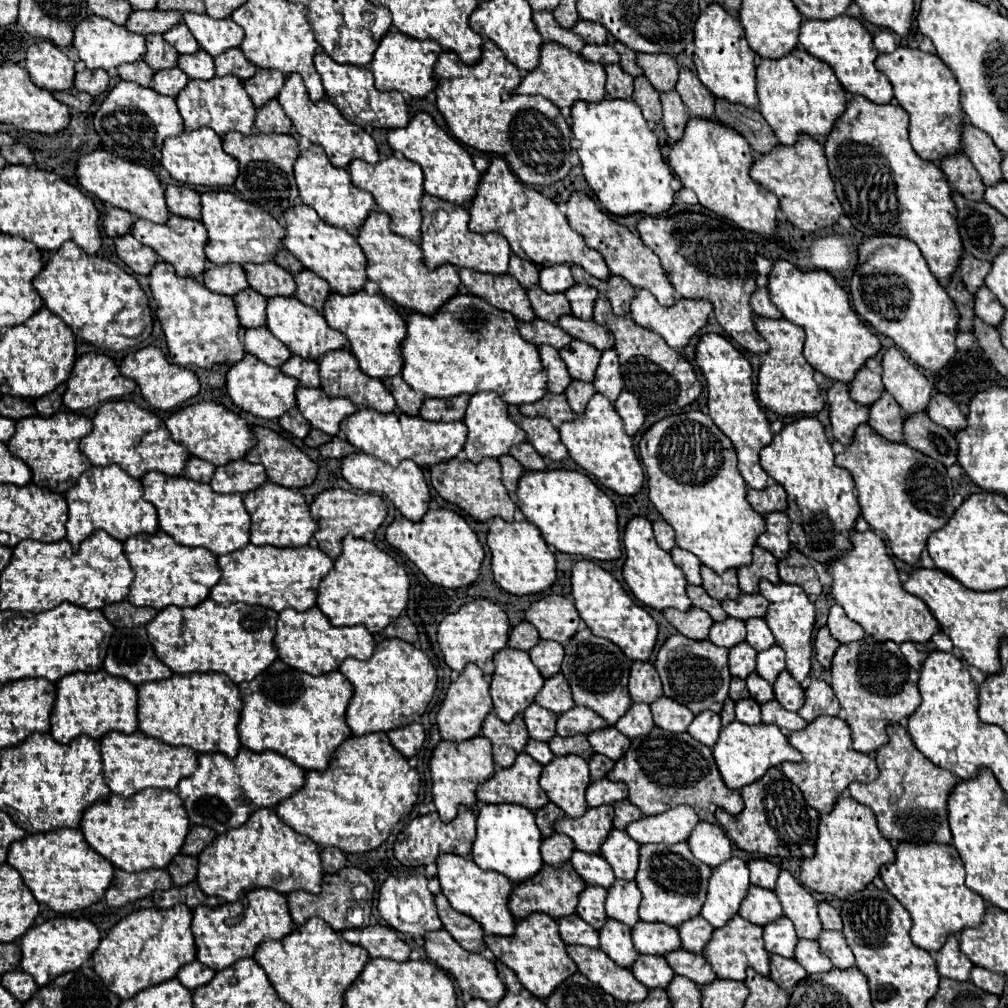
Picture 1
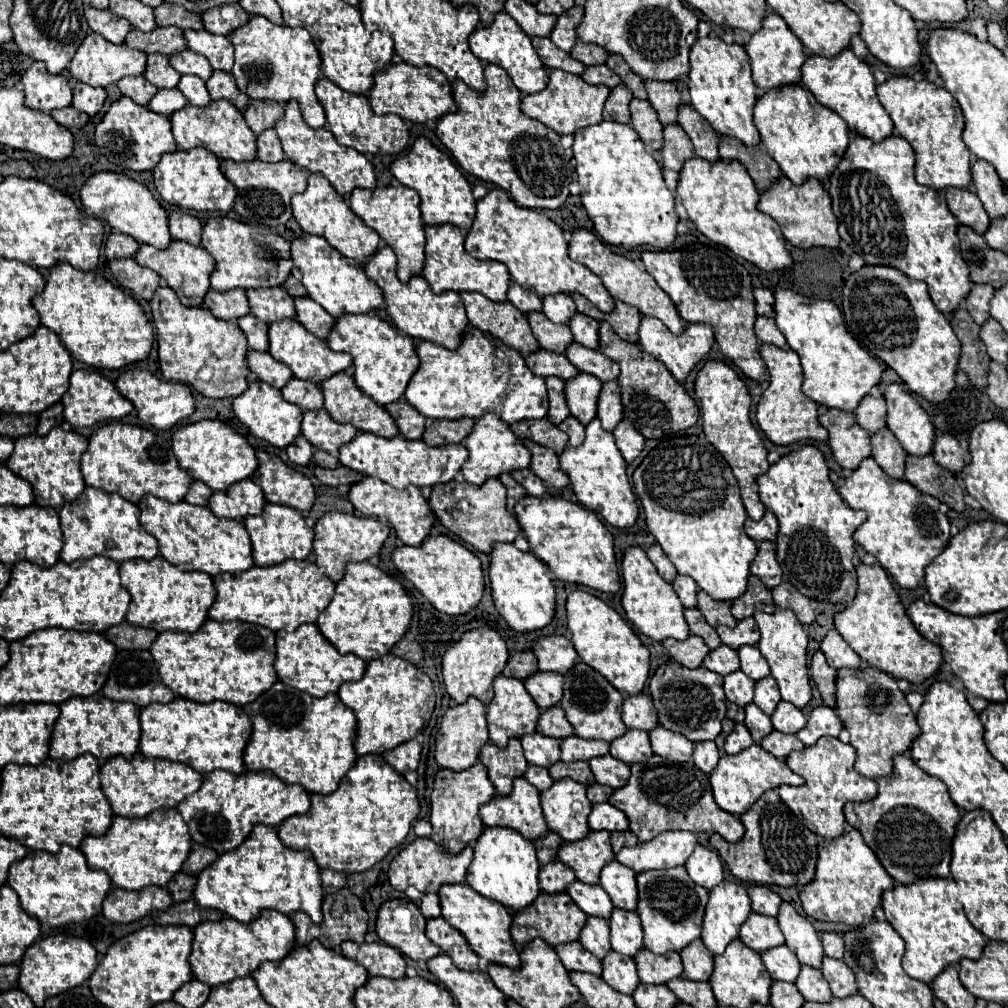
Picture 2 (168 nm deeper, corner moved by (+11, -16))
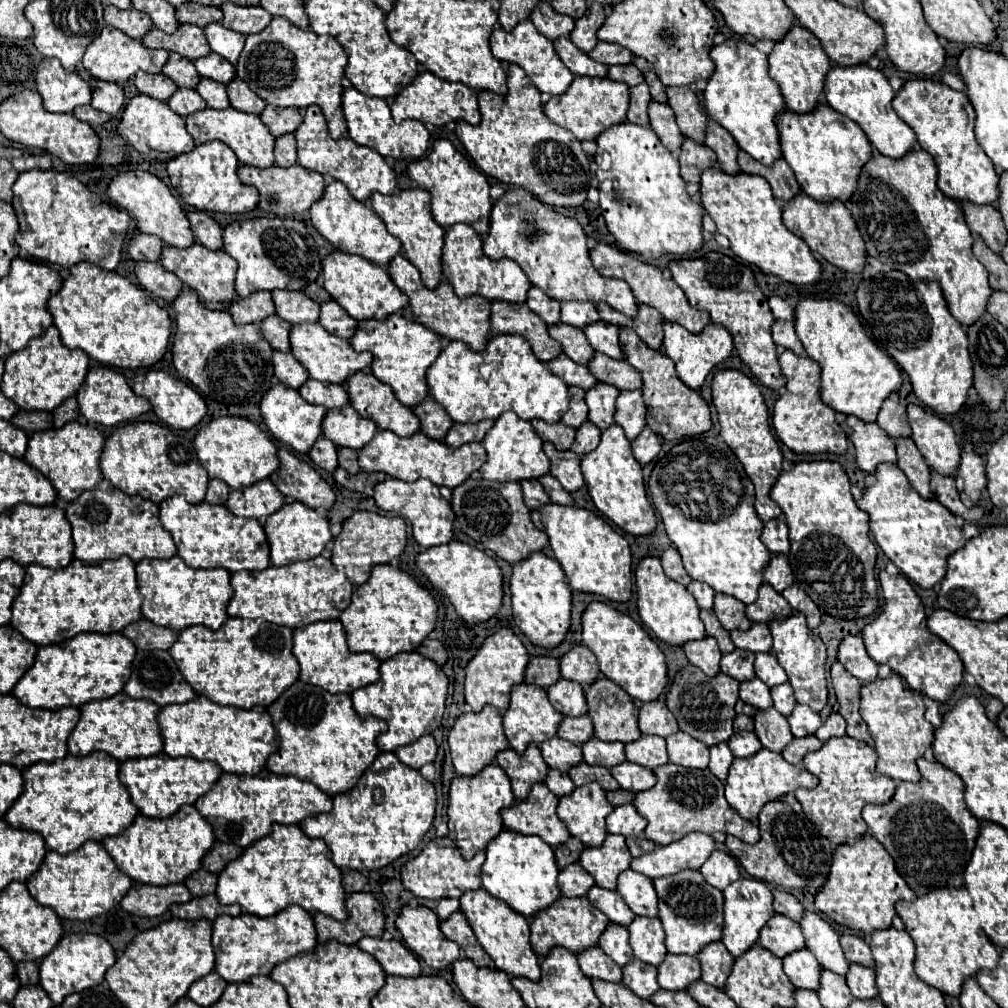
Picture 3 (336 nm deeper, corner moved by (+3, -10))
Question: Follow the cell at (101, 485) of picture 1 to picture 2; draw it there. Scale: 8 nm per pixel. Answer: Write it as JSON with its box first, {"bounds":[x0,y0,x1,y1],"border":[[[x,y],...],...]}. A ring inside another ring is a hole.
{"bounds":[60,486,158,562],"border":[[[86,486],[84,492],[72,500],[72,504],[64,504],[60,510],[60,526],[64,532],[64,546],[60,550],[60,560],[74,562],[86,560],[92,556],[108,556],[114,562],[124,562],[132,558],[150,560],[158,554],[158,542],[140,526],[140,510],[136,504],[108,494],[100,488]]]}

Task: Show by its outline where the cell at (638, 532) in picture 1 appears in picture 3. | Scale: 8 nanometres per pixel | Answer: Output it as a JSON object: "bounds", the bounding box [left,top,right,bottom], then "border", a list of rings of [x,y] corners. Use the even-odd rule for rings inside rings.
{"bounds":[636,558,706,646],"border":[[[644,558],[636,568],[636,592],[638,592],[638,612],[642,622],[666,644],[682,646],[688,640],[700,640],[706,636],[704,624],[698,618],[698,604],[686,590],[686,586],[670,580],[658,558]]]}

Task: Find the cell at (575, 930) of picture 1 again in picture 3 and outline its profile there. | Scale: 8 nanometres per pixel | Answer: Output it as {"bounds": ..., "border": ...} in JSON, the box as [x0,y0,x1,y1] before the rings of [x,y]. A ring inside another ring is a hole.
{"bounds":[578,948,622,982],"border":[[[590,948],[578,954],[578,962],[582,972],[588,978],[598,978],[606,982],[622,982],[622,968],[604,954],[602,948]]]}

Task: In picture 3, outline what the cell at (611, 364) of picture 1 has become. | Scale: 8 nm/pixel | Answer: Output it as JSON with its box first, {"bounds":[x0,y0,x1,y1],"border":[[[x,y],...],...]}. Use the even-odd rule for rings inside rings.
{"bounds":[616,390,646,442],"border":[[[640,390],[620,392],[616,400],[616,424],[624,428],[630,442],[646,426],[646,406],[644,406]]]}

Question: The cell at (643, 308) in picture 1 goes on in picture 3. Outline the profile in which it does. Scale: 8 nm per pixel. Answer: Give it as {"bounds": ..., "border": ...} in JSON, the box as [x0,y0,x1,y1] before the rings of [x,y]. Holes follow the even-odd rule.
{"bounds":[664,322,734,390],"border":[[[672,322],[664,324],[664,352],[666,352],[666,356],[670,356],[676,362],[678,378],[684,384],[688,384],[692,390],[700,390],[704,386],[706,376],[712,372],[714,366],[718,366],[720,362],[724,362],[732,354],[732,348],[734,348],[732,336],[720,324],[710,322],[704,328],[704,332],[700,332],[700,334],[690,334],[680,324],[672,324]]]}

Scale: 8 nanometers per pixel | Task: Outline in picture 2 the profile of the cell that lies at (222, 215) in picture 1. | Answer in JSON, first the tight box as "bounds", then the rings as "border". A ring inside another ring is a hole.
{"bounds":[202,216,292,292],"border":[[[224,216],[210,218],[202,226],[202,248],[206,248],[216,260],[216,268],[210,276],[212,290],[226,292],[232,288],[262,288],[280,286],[292,270],[290,242],[278,234],[262,234],[258,228],[230,220]]]}

